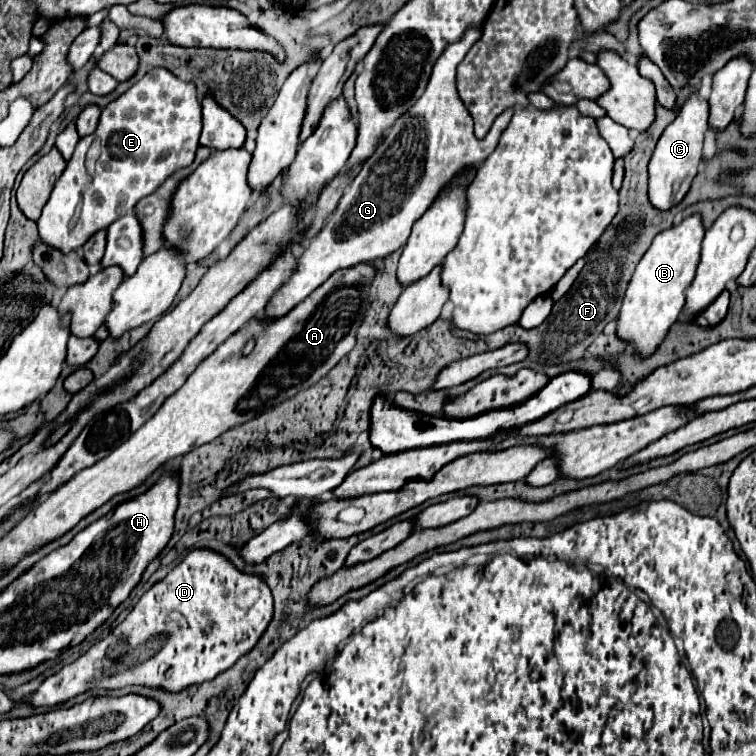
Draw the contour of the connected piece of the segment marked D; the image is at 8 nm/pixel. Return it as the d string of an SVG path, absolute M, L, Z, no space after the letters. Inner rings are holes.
M195 548L141 596L129 616L107 638L93 644L55 676L45 678L33 692L31 702L35 706L55 706L93 686L113 690L143 684L177 692L213 680L257 644L271 618L273 594L265 576L237 570L229 558L211 548ZM249 590L259 590L259 596L247 606L239 604Z

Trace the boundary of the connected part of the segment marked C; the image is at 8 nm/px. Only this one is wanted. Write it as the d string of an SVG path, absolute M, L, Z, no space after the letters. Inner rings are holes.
M691 92L685 104L679 108L675 120L661 134L653 158L649 162L649 198L651 204L659 210L669 210L679 204L687 194L691 180L697 174L697 166L701 162L703 152L703 134L709 128L709 104L701 100L697 92Z

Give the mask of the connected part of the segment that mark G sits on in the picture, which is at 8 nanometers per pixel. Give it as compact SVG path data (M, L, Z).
M471 28L459 42L445 48L433 66L425 94L417 100L417 106L409 108L391 126L373 158L361 166L351 186L345 188L335 216L303 250L291 280L277 290L265 306L267 316L277 318L287 314L315 288L319 288L335 270L387 256L405 246L413 222L429 208L445 180L467 164L481 164L493 152L501 132L513 116L513 108L501 112L487 136L477 140L473 134L473 118L457 94L457 66L479 36L481 28Z

